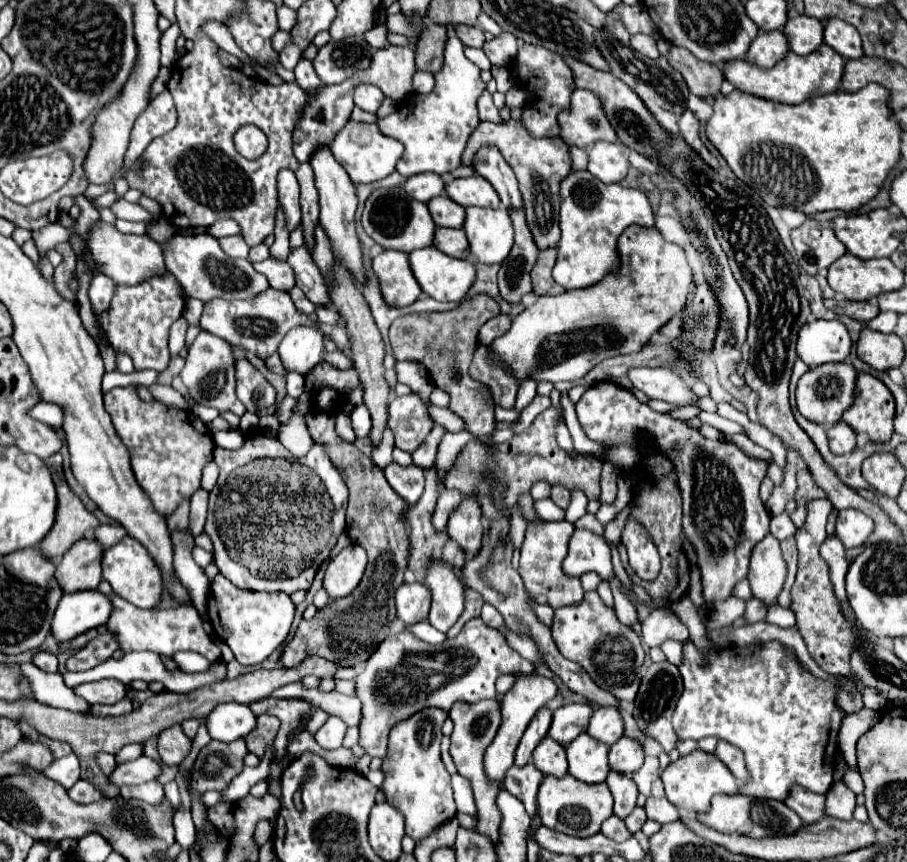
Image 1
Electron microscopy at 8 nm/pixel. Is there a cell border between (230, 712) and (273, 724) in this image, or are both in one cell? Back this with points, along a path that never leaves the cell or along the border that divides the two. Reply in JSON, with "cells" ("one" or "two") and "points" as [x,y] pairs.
{"cells":"two","points":[[244,738],[248,734],[250,734],[250,732],[255,728],[256,716]]}

